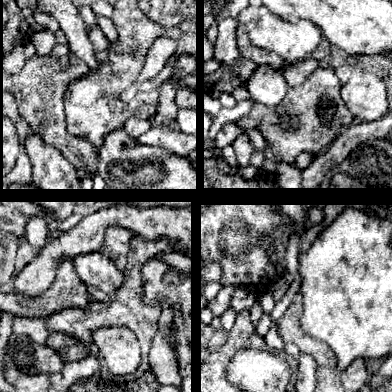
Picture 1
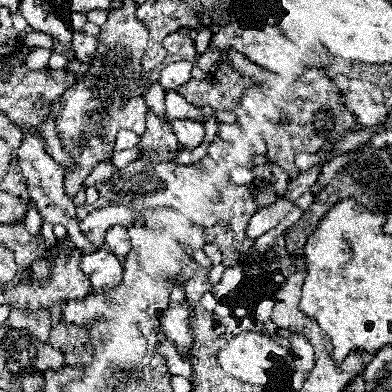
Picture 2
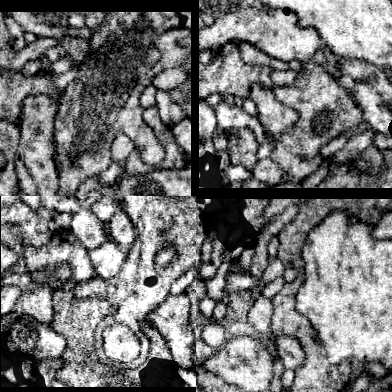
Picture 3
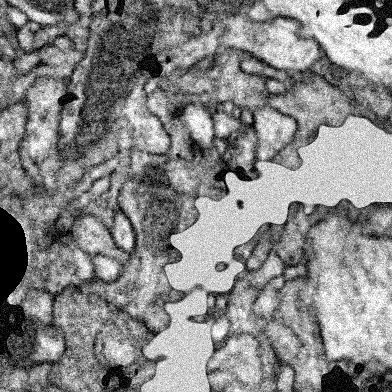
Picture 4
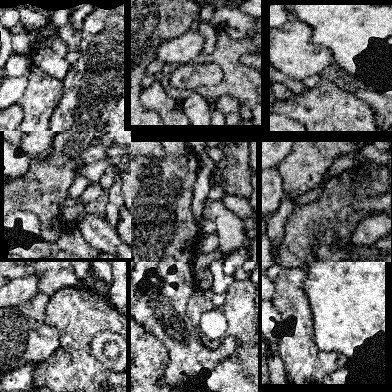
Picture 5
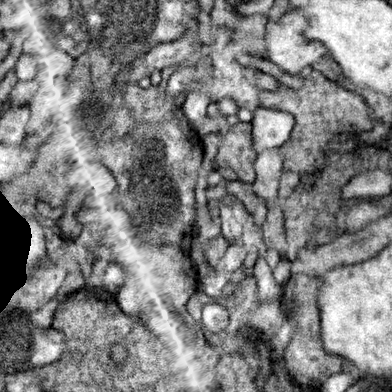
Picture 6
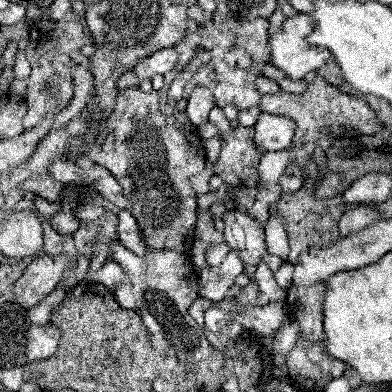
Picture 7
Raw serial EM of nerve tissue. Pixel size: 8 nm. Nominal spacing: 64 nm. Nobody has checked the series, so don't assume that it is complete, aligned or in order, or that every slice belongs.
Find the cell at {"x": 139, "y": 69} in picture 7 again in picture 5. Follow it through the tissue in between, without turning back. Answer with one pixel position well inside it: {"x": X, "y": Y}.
{"x": 180, "y": 51}

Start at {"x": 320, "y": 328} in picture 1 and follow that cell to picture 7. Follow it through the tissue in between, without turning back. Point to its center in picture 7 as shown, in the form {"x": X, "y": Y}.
{"x": 372, "y": 313}

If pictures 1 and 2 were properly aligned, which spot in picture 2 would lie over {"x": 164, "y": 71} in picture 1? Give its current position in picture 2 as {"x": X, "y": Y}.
{"x": 158, "y": 84}

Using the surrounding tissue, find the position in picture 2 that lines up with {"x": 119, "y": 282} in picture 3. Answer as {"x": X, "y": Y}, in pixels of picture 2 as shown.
{"x": 117, "y": 293}

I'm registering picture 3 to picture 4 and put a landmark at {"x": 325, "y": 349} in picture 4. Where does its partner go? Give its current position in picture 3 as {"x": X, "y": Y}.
{"x": 324, "y": 351}

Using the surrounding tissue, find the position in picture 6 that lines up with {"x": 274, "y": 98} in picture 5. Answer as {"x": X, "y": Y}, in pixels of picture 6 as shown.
{"x": 264, "y": 90}

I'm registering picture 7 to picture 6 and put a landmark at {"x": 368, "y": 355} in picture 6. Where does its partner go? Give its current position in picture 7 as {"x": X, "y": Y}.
{"x": 370, "y": 359}

